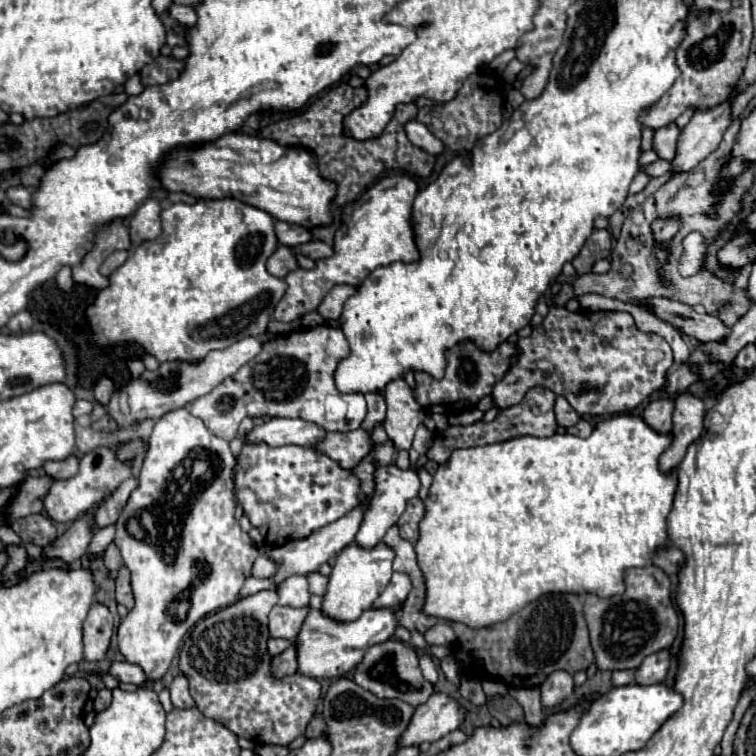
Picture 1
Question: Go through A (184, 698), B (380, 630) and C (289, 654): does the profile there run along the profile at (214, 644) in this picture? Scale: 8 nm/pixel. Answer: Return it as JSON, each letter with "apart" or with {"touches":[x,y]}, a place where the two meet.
{"A":{"touches":[189,688]},"B":{"touches":[308,676]},"C":{"touches":[279,676]}}

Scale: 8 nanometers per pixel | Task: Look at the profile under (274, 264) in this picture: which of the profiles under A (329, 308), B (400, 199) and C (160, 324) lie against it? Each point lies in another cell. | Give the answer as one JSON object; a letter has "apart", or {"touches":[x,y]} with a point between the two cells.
{"A":"apart","B":{"touches":[292,271]},"C":{"touches":[266,263]}}

